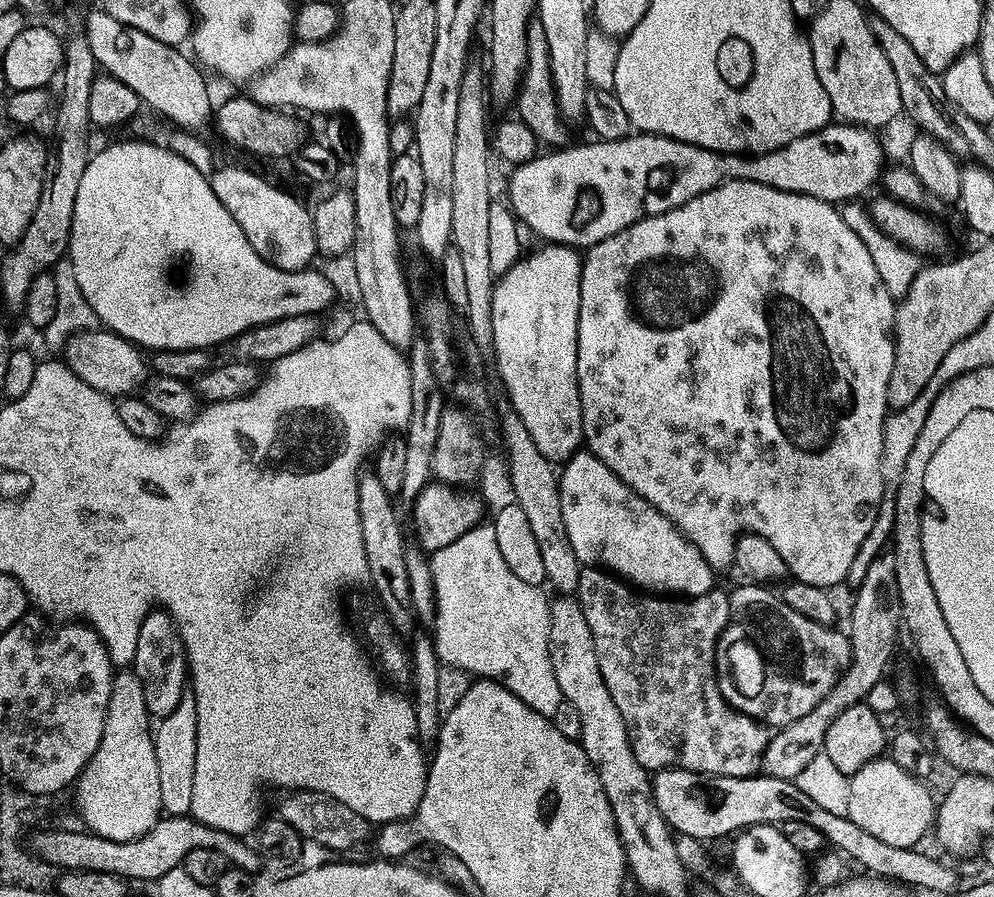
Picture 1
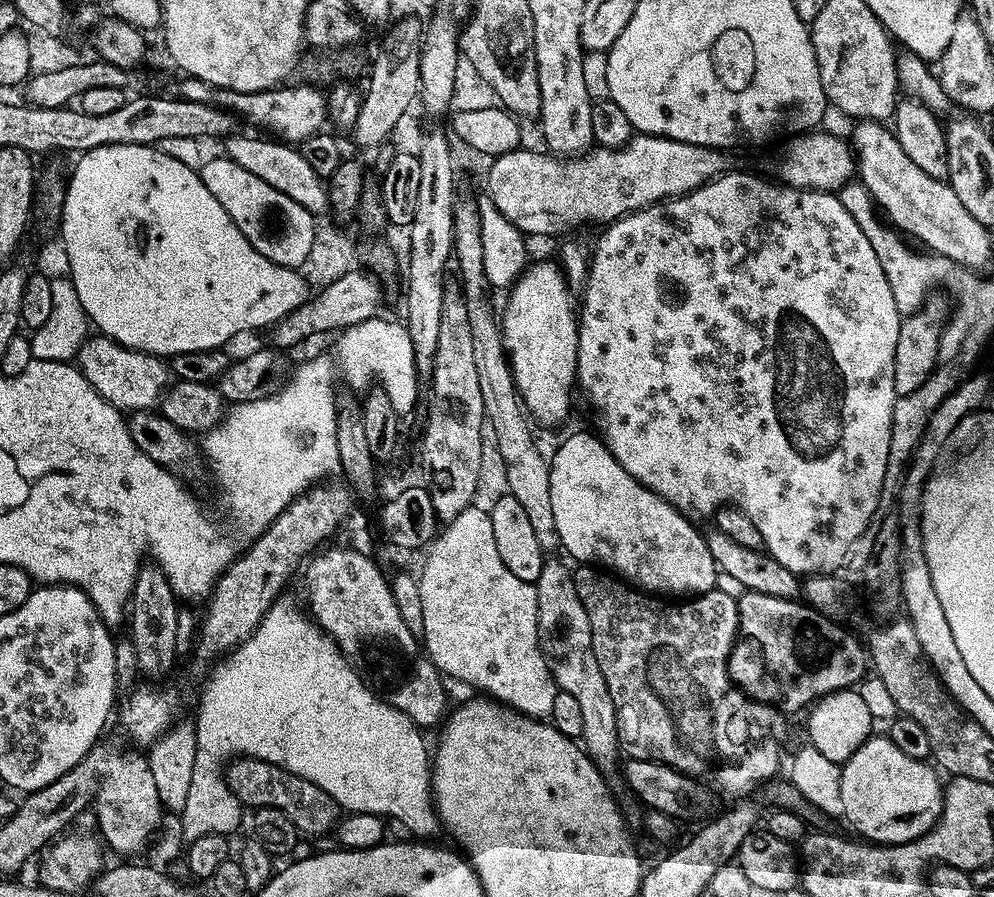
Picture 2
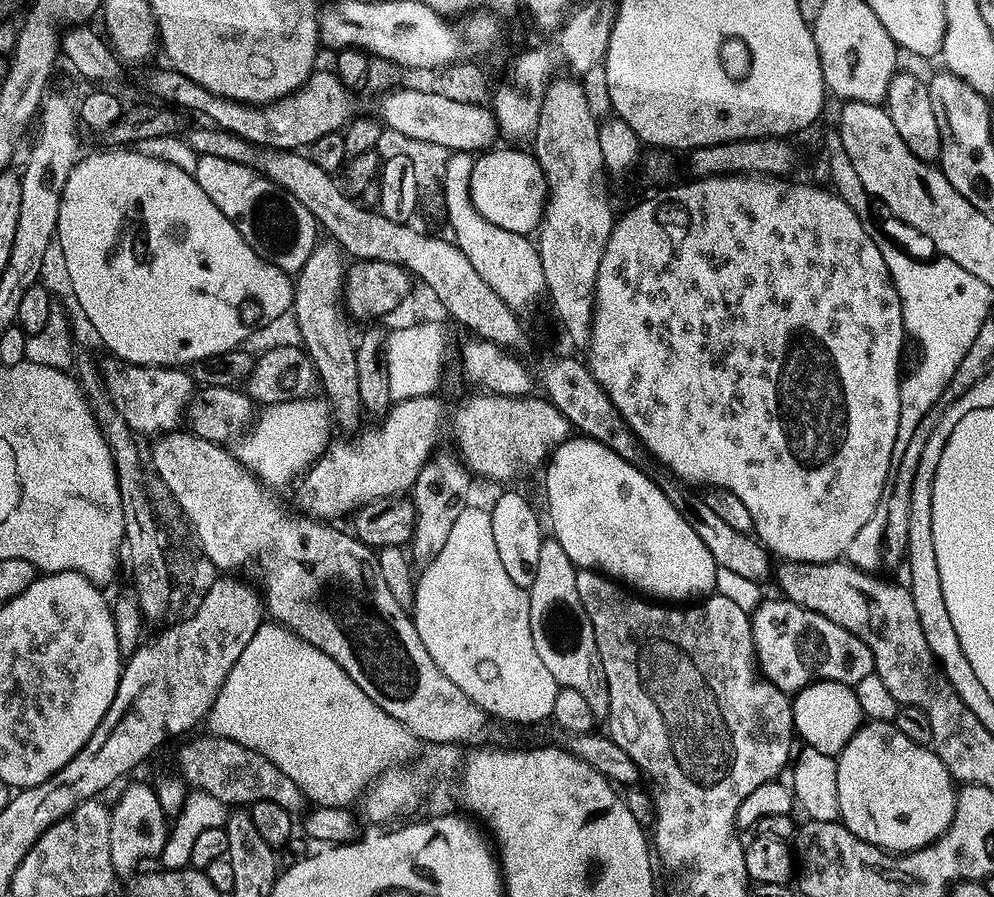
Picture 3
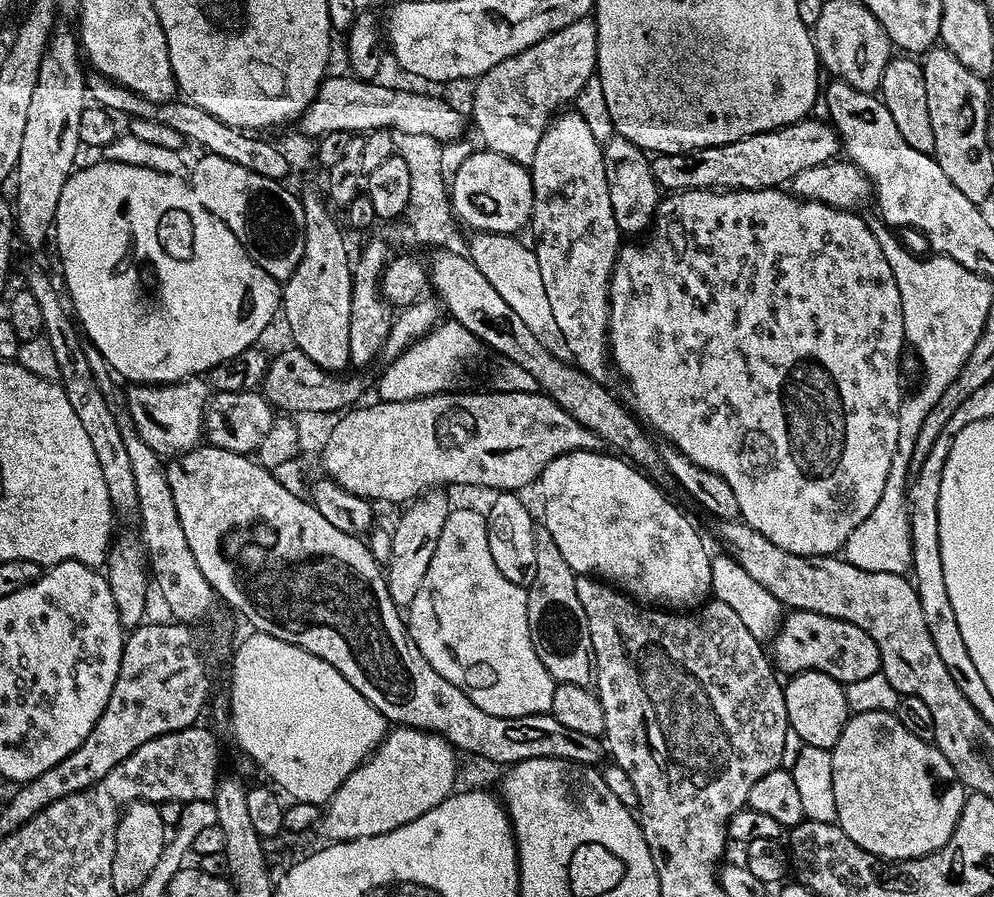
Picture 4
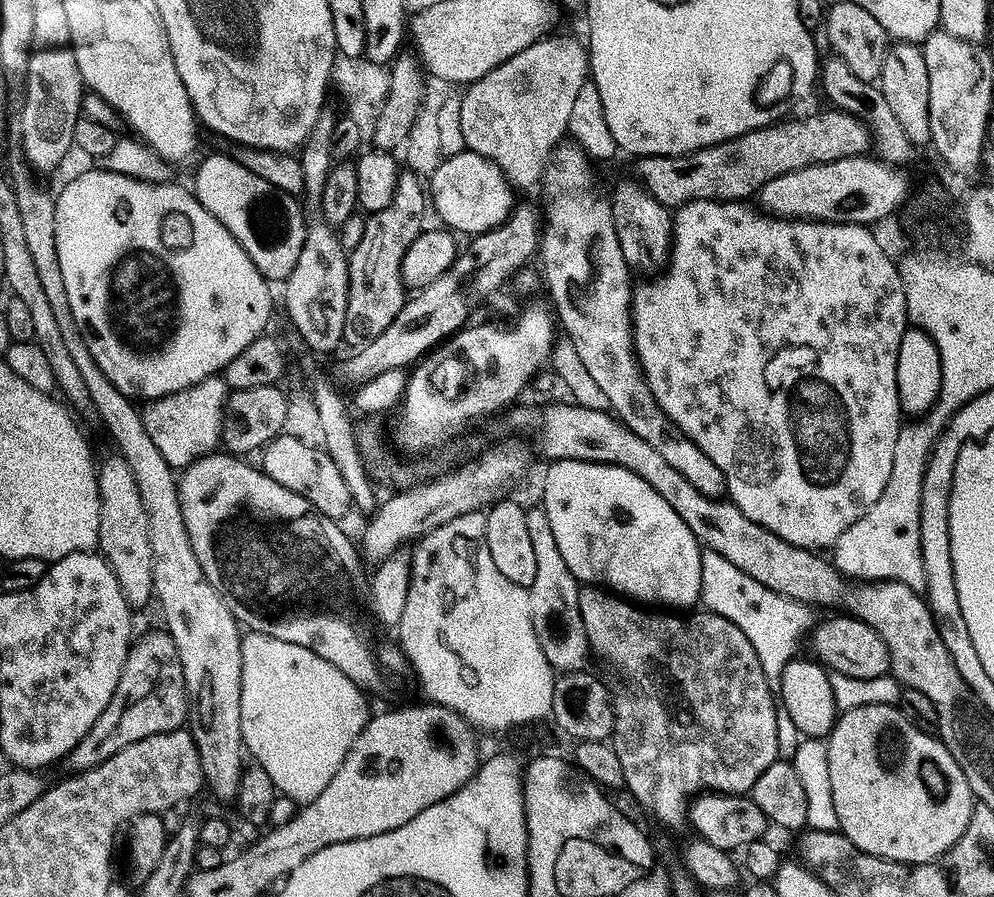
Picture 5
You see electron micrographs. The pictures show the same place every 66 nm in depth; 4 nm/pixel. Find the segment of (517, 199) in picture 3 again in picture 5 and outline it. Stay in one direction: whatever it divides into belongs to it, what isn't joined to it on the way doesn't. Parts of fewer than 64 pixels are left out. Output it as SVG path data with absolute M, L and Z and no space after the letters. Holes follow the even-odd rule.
M465 150L445 157L429 173L428 180L428 196L443 220L441 223L459 235L480 235L498 227L516 204L515 191L500 167L477 152Z

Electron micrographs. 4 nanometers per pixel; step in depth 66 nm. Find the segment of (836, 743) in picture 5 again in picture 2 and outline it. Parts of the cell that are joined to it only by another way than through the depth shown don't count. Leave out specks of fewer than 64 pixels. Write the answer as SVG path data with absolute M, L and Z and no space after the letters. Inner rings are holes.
M887 735L869 736L868 741L840 769L843 819L849 820L861 832L859 835L865 841L875 842L880 846L905 844L924 836L938 823L940 811L944 808L944 788L935 771L937 769L931 763L902 754Z

